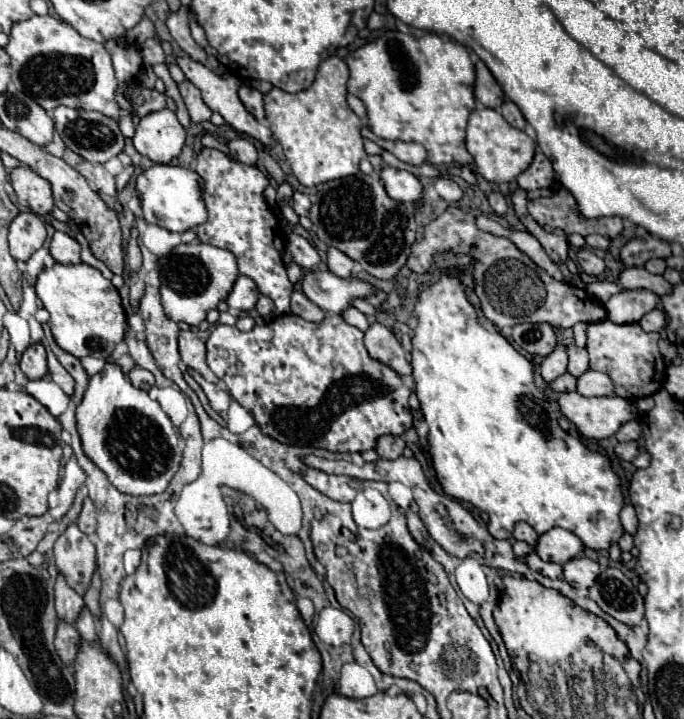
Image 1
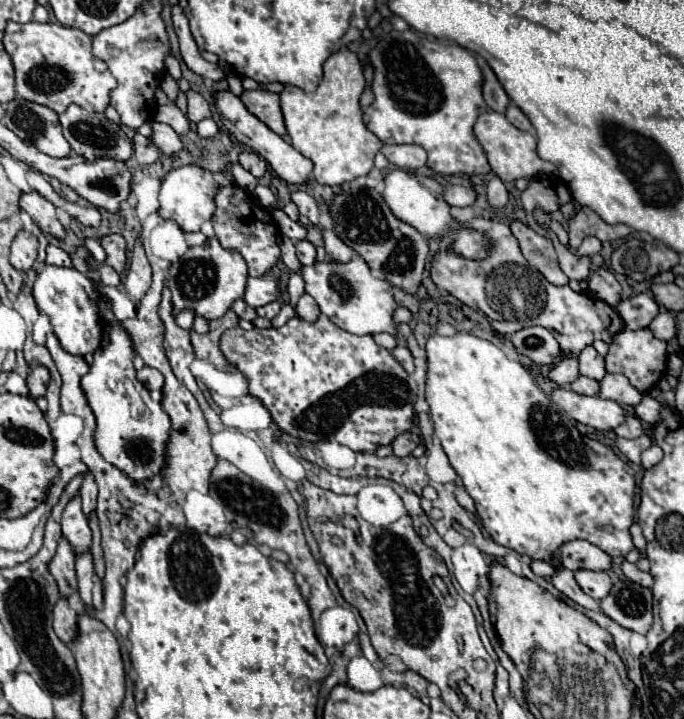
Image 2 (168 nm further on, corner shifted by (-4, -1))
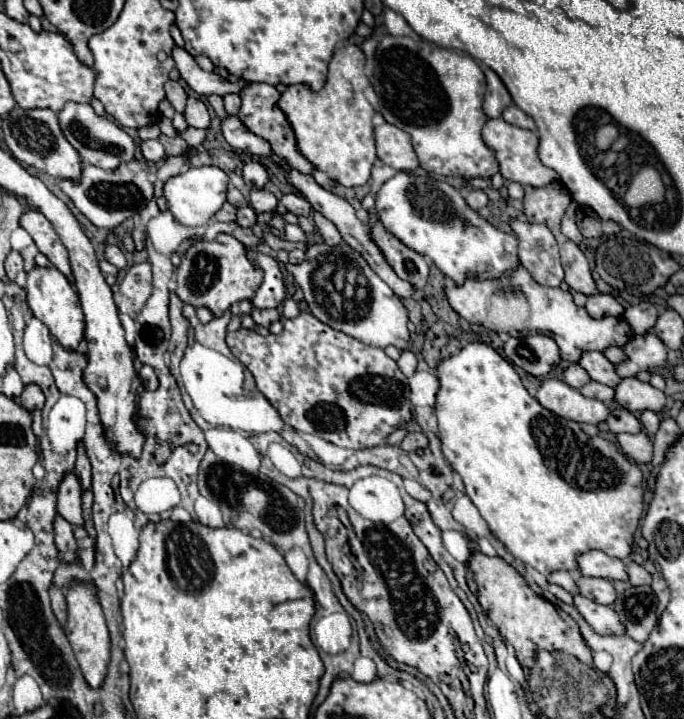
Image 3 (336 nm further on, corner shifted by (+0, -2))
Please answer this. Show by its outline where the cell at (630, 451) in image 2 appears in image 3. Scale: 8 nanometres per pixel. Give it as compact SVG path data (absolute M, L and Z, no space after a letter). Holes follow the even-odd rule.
M619 433L617 435L617 445L621 447L621 451L637 465L649 463L653 457L653 445L651 439L647 437L647 433L637 433L637 435L629 435L629 433Z

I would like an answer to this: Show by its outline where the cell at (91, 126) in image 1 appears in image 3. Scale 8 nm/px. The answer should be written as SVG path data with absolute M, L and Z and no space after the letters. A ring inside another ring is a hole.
M67 103L59 113L59 125L65 135L65 139L75 147L75 151L81 155L83 163L101 167L101 169L115 169L123 161L131 161L135 157L135 143L133 139L111 119L95 115L91 105L81 105L81 103Z

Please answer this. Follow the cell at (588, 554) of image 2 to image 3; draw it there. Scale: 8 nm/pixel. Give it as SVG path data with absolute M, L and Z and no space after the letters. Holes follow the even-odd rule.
M587 551L577 557L579 573L587 577L603 577L603 579L627 579L625 565L621 559L609 557L603 551Z

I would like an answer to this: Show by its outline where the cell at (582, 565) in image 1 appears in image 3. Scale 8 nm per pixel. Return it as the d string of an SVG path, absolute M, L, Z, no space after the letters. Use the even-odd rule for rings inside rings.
M577 577L577 587L583 597L591 597L601 605L611 605L615 601L615 589L609 579L595 579L595 577Z

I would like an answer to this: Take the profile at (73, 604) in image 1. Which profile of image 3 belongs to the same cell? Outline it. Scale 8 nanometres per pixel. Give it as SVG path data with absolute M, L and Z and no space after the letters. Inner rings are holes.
M59 515L55 519L55 545L59 549L59 561L73 563L77 559L77 541L73 537L73 527Z

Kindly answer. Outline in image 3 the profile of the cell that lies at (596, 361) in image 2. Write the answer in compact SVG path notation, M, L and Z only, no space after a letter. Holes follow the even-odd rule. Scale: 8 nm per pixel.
M585 351L579 359L579 365L589 373L589 377L597 383L605 383L609 387L615 387L619 383L619 375L615 373L615 367L601 351Z

